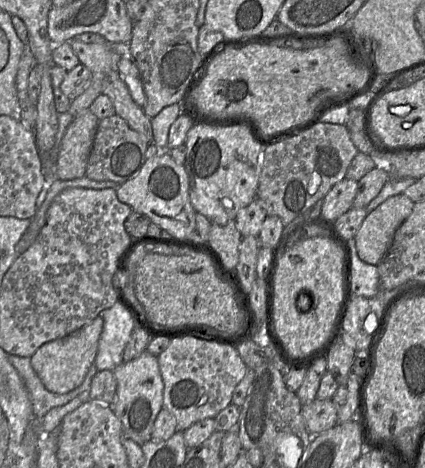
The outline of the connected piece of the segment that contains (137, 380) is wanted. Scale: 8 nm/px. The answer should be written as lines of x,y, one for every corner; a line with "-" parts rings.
146,350
135,359
123,362
113,372
117,390
110,406
122,424
124,436
142,446
152,439
155,420
163,408
164,383
158,358

